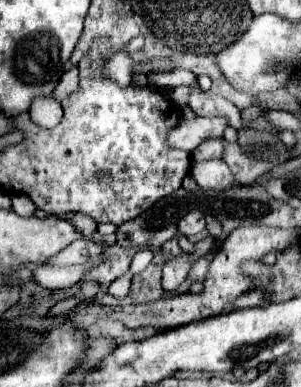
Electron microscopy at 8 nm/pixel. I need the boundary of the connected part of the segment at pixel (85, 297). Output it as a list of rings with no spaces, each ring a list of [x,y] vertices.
[[[90,280],[90,282],[84,282],[82,284],[82,290],[74,296],[76,298],[76,302],[90,302],[90,300],[94,300],[94,296],[96,296],[96,292],[98,292],[98,282],[94,282],[94,280]]]

